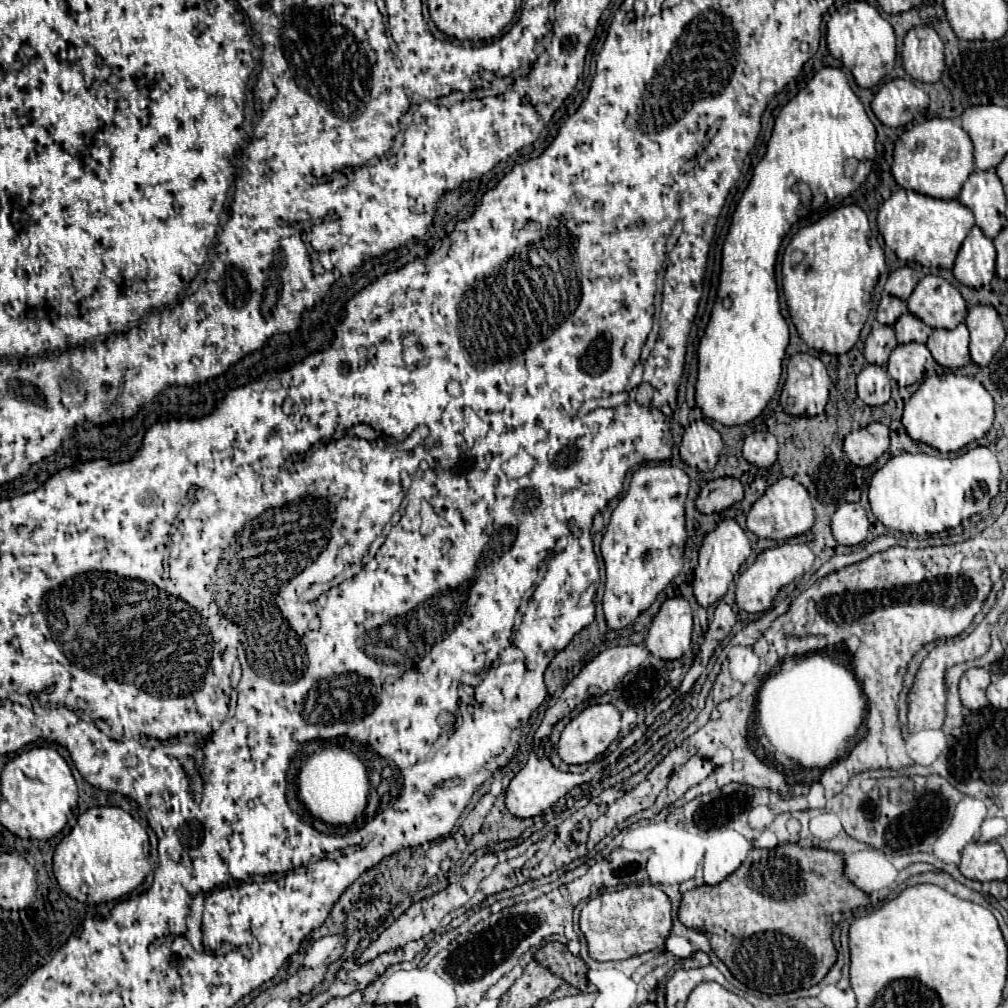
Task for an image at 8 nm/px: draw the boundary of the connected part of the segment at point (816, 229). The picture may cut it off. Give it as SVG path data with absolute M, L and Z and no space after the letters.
M843 205L821 217L817 223L801 227L783 255L783 293L789 315L807 347L831 355L847 353L859 339L859 333L871 311L871 293L877 285L879 273L885 269L885 255L871 235L867 215L857 205Z

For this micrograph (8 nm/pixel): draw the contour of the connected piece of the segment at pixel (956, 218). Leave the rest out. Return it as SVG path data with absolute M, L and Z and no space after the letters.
M899 189L883 205L877 215L879 233L885 239L885 245L895 251L903 261L915 261L925 267L943 267L951 269L957 257L957 251L975 225L971 209L967 209L957 199L935 199L915 191Z

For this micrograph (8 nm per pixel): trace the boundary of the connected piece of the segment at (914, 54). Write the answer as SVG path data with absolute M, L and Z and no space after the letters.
M921 25L913 27L905 35L901 61L905 71L925 83L933 83L941 79L941 73L945 69L945 55L943 55L943 43L933 27Z

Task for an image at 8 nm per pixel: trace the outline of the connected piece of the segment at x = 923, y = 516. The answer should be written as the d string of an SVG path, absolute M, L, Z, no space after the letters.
M971 447L965 453L962 450L954 452L959 455L950 457L950 453L935 455L925 455L925 453L901 453L889 459L871 479L869 485L869 503L873 515L887 525L893 531L901 533L915 533L915 535L925 535L925 533L939 533L951 527L957 527L963 519L981 513L989 507L991 499L999 493L999 463L993 451L987 447Z

